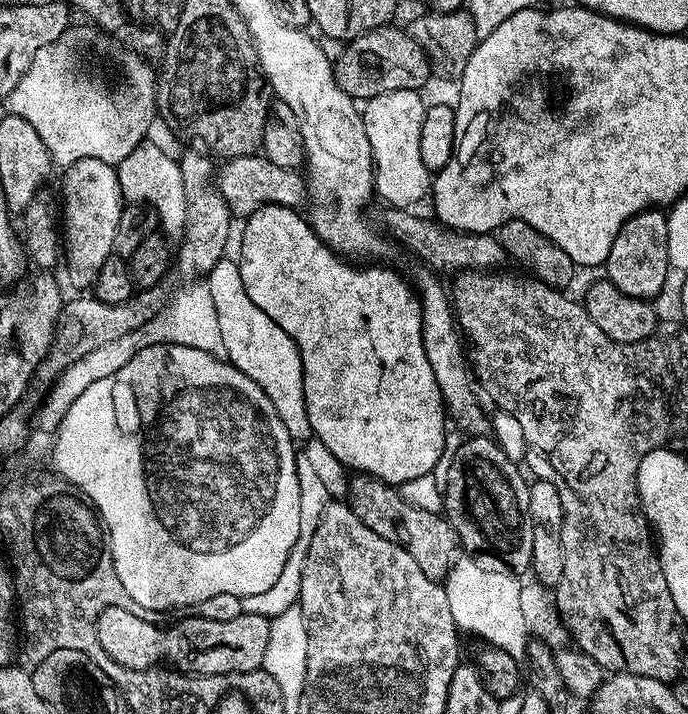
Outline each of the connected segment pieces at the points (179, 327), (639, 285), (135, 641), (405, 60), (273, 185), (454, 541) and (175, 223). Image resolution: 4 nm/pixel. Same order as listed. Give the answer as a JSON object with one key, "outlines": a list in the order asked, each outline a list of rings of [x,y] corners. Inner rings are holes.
{"outlines":[[[[184,282],[184,285],[176,293],[169,295],[164,301],[164,307],[154,318],[150,318],[144,326],[138,326],[130,334],[122,334],[114,342],[106,346],[98,346],[98,350],[90,350],[86,354],[61,372],[51,385],[52,393],[44,404],[44,417],[40,420],[40,428],[48,434],[55,433],[60,427],[60,419],[70,410],[72,403],[78,399],[78,394],[86,390],[86,386],[94,386],[98,378],[106,378],[114,374],[134,354],[146,350],[155,344],[177,344],[178,346],[194,346],[198,350],[206,350],[211,356],[226,357],[226,346],[222,346],[222,330],[218,327],[218,310],[214,310],[214,298],[210,298],[210,290],[204,282]]],[[[645,210],[634,214],[624,225],[618,230],[618,238],[614,238],[614,246],[610,246],[610,254],[608,260],[602,266],[606,273],[606,279],[614,286],[618,286],[618,290],[622,290],[622,294],[630,294],[632,298],[639,300],[651,301],[652,296],[656,296],[664,288],[664,283],[668,280],[668,272],[670,273],[670,265],[668,262],[668,218],[663,211]]],[[[113,602],[103,608],[96,619],[96,637],[102,646],[102,650],[114,662],[118,662],[123,668],[137,668],[143,672],[153,667],[152,644],[156,652],[165,660],[165,665],[171,666],[181,674],[193,676],[229,676],[230,674],[242,674],[243,672],[259,672],[263,669],[266,645],[269,643],[271,619],[262,614],[250,614],[244,611],[238,618],[229,620],[211,620],[195,614],[188,614],[185,620],[164,628],[152,640],[152,624],[148,620],[132,620],[133,609],[123,608],[119,602]]],[[[387,24],[347,41],[342,54],[334,61],[338,86],[349,97],[365,102],[388,91],[421,91],[432,78],[431,60],[423,46],[407,29]]],[[[263,154],[234,156],[223,161],[217,169],[214,181],[233,217],[245,219],[263,204],[278,204],[301,207],[307,199],[307,181],[295,169],[277,166]]],[[[353,475],[348,482],[346,503],[362,523],[374,530],[374,534],[382,534],[386,542],[402,546],[402,550],[406,550],[406,554],[418,562],[426,578],[443,581],[456,563],[460,540],[452,523],[431,507],[406,502],[406,498],[402,498],[393,485],[385,484],[377,476]]],[[[145,142],[130,150],[130,154],[126,154],[124,161],[116,168],[116,173],[125,201],[147,204],[156,213],[156,219],[165,237],[176,238],[183,233],[188,213],[188,195],[175,155],[172,157],[158,145]]]]}

